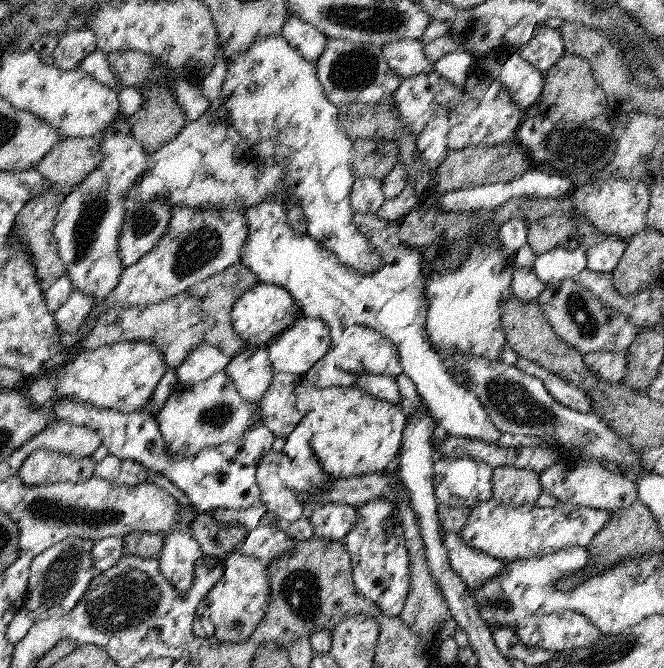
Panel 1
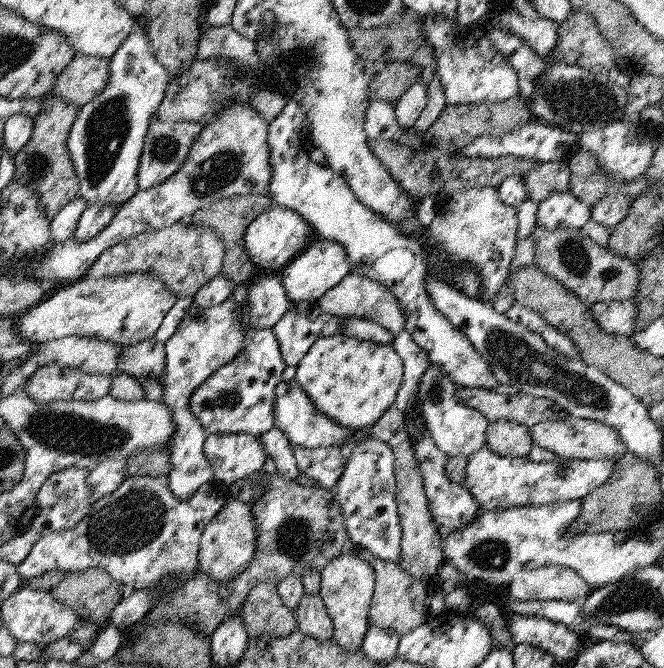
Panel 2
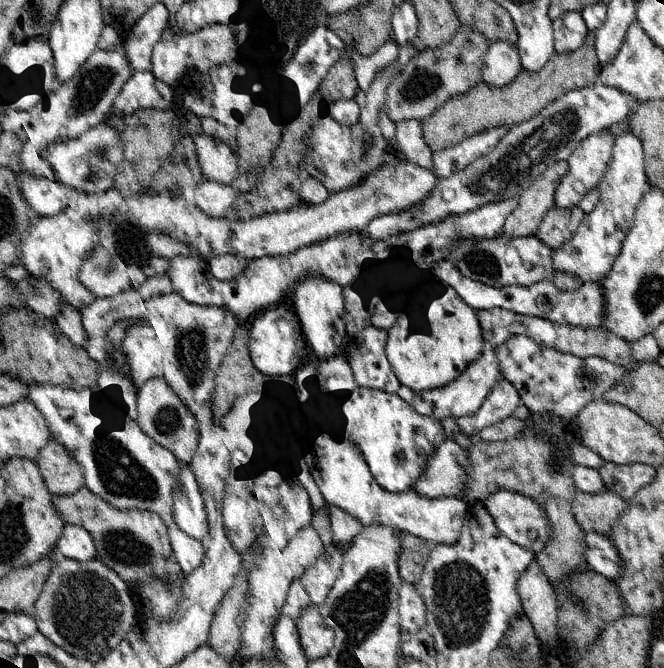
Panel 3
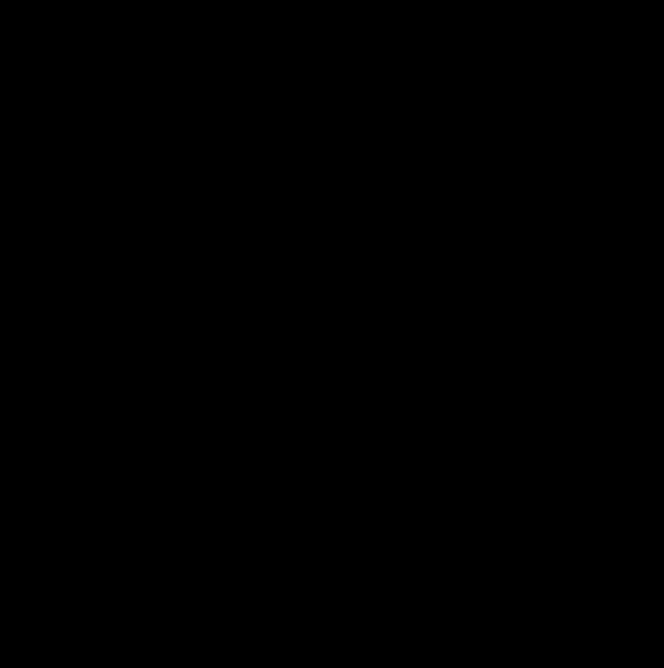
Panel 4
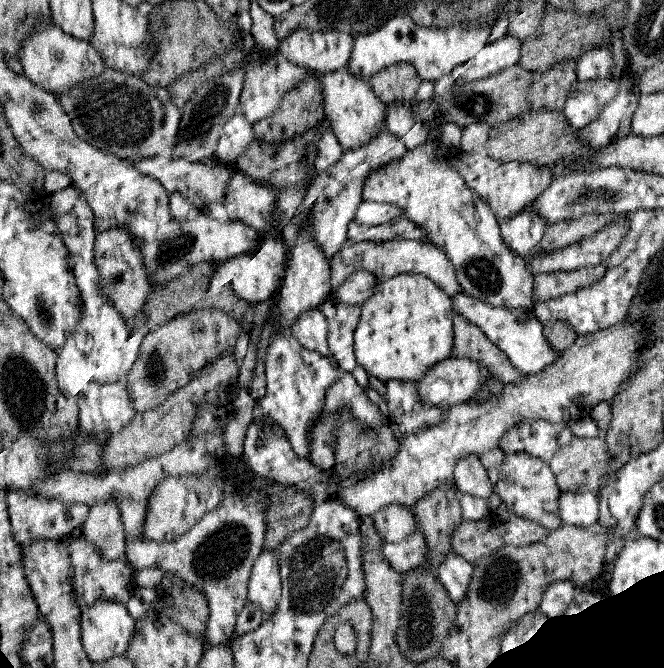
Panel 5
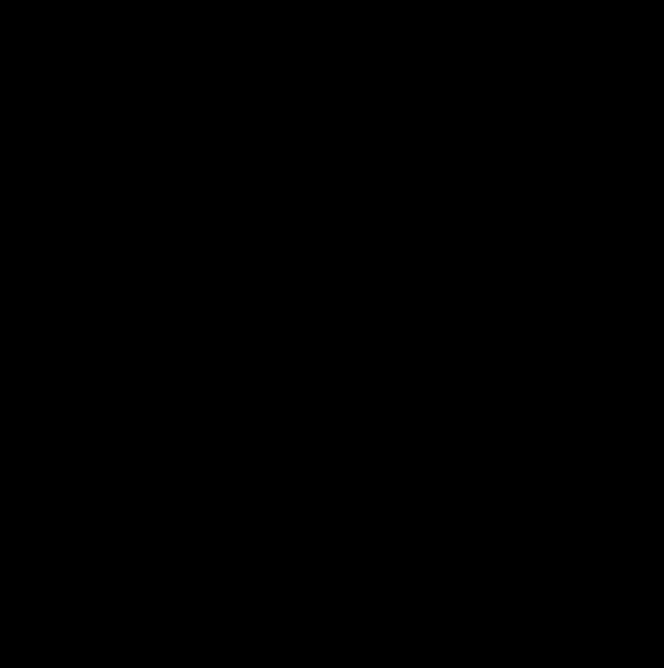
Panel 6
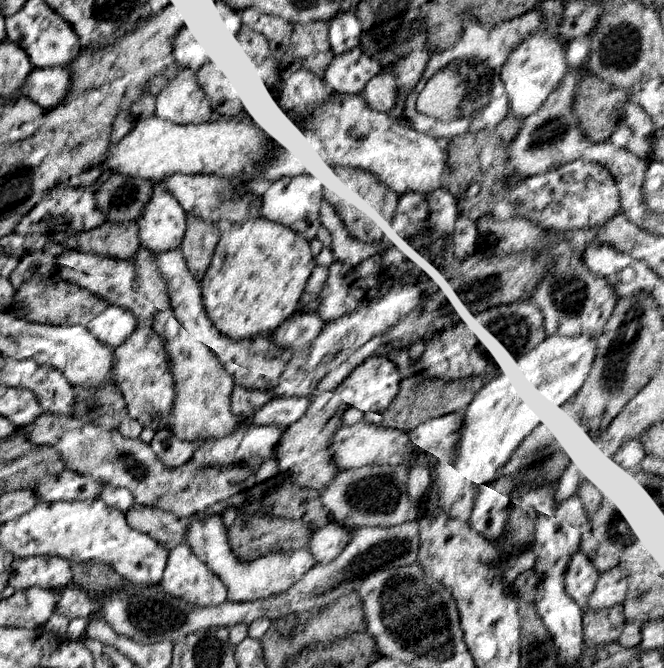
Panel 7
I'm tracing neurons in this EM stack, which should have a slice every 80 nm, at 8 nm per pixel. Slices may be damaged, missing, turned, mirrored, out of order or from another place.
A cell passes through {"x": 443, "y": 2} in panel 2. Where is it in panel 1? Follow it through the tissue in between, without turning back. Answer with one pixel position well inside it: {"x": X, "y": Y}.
{"x": 406, "y": 57}

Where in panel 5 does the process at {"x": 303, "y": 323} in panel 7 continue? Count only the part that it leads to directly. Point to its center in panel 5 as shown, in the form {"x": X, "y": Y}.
{"x": 358, "y": 288}

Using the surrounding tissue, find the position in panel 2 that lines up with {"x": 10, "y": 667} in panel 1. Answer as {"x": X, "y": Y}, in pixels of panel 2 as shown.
{"x": 17, "y": 588}

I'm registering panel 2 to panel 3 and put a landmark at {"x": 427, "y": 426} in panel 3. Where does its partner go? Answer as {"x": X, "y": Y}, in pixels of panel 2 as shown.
{"x": 267, "y": 411}

